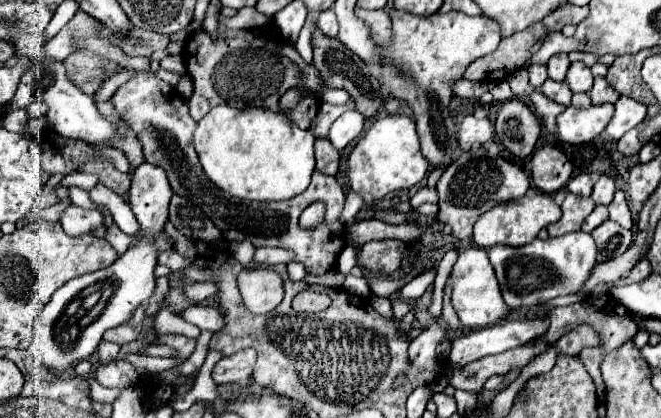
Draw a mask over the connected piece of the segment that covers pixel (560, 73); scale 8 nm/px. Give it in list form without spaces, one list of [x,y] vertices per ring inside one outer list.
[[[567,54],[551,56],[551,60],[547,62],[547,68],[549,68],[549,78],[551,80],[563,82],[565,76],[567,76],[567,70],[569,70],[569,58],[567,58]]]

